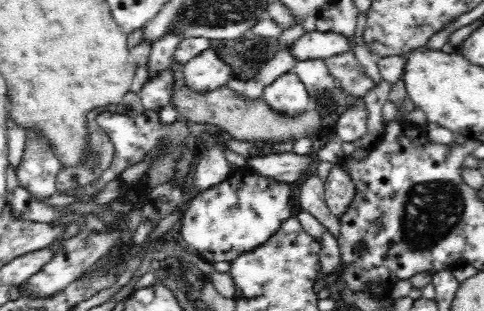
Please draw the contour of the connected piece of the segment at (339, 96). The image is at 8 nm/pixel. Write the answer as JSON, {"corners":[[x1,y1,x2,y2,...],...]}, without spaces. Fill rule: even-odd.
{"corners":[[306,58,306,60,297,61,292,72,296,73,300,81,304,83,309,96,312,99,317,98,321,91,332,92,334,101,338,101,340,105,340,114,344,113,348,108,352,107,355,103,349,100,339,86,335,86,335,79,327,70,324,61,320,58]]}

